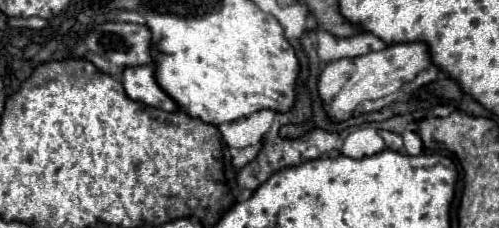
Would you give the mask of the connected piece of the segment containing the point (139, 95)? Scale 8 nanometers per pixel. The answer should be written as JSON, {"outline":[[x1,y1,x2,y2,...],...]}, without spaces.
{"outline":[[153,65,141,67,125,67,121,75,125,93,133,101,141,101,145,105,153,105,165,111,177,111,175,101,157,85]]}

